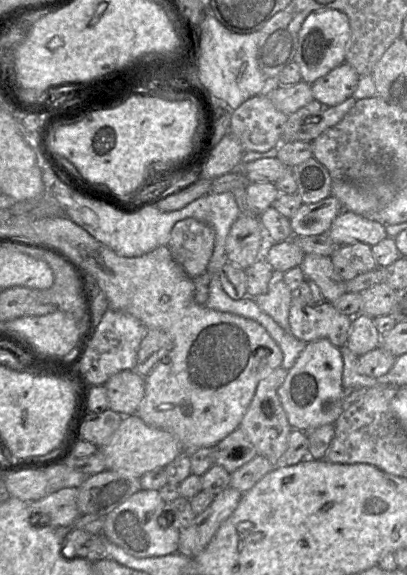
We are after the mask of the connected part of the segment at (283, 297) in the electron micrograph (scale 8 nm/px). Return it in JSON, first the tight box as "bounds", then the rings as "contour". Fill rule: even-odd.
{"bounds":[253,275,294,331],"contour":[[[276,275],[267,291],[253,299],[264,313],[282,329],[289,331],[289,310],[294,295],[281,276]]]}

